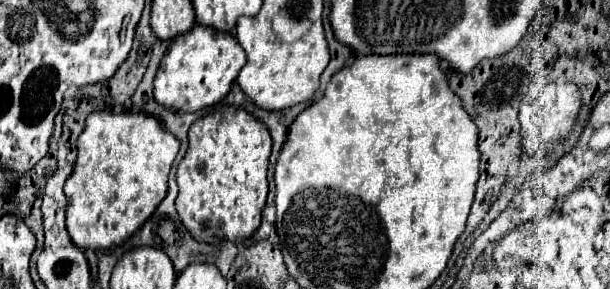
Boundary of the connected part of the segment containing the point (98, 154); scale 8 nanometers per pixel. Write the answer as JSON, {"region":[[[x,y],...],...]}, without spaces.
{"region":[[[91,112],[77,140],[77,162],[73,166],[73,174],[65,184],[65,196],[69,200],[67,232],[71,240],[79,248],[107,250],[127,240],[133,232],[137,232],[145,224],[145,220],[155,212],[159,202],[165,198],[167,176],[177,152],[179,140],[171,132],[167,132],[159,120],[155,120],[149,114]]]}

